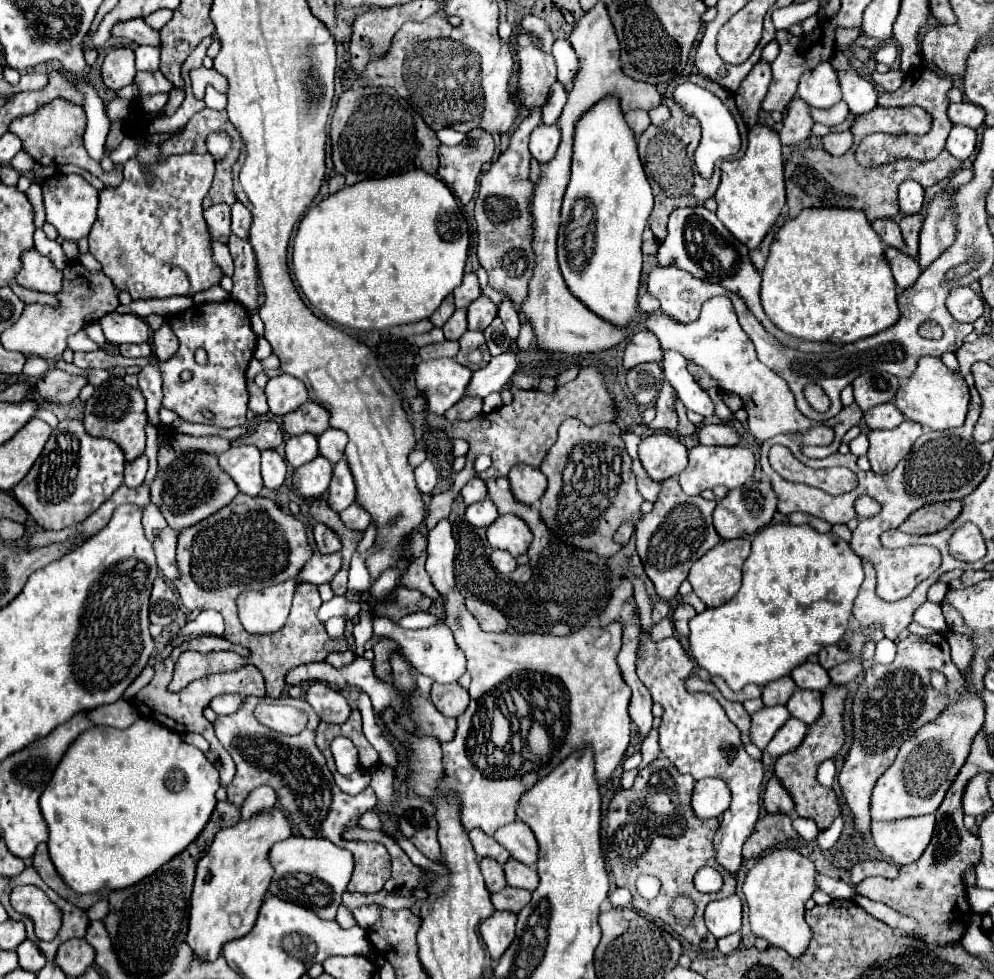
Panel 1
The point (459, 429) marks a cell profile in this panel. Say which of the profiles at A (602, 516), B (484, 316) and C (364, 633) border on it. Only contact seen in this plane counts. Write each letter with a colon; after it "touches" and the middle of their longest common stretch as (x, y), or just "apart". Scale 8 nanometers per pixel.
A: touches (562, 423)
B: apart
C: apart

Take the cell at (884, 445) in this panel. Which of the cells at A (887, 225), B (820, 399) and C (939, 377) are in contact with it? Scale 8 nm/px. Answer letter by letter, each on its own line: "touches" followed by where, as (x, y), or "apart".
A: apart
B: apart
C: touches (917, 422)

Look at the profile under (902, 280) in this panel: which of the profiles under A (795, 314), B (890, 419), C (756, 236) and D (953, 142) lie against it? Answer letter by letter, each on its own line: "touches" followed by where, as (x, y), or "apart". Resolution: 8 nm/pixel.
A: touches (890, 268)
B: apart
C: apart
D: apart

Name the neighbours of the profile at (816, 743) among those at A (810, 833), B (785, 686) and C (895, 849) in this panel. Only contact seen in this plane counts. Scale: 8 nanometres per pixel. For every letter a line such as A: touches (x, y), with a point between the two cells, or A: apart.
A: touches (810, 819)
B: apart
C: apart

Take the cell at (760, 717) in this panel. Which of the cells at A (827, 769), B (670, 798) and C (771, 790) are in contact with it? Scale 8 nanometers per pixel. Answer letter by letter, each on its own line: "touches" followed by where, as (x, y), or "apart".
A: apart
B: apart
C: apart

